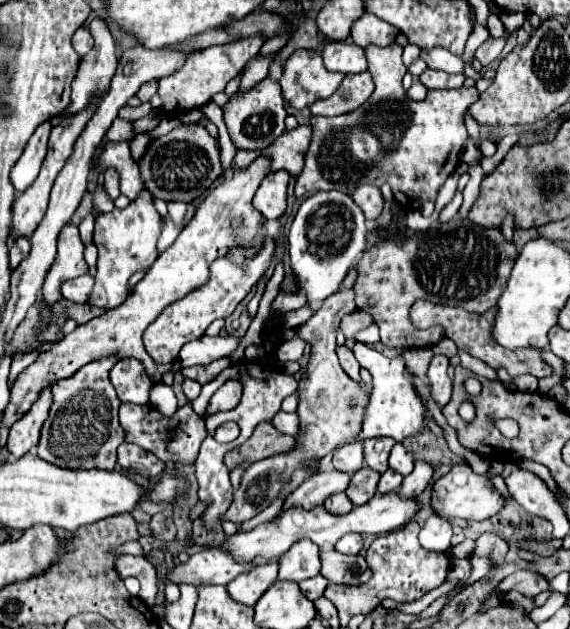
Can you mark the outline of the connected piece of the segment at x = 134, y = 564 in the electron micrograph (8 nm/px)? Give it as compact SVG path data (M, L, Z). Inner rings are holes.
M118 556L116 558L116 570L122 578L134 576L140 580L140 592L138 598L144 604L154 604L156 592L158 592L158 580L156 580L156 568L144 558L136 558L136 556Z

